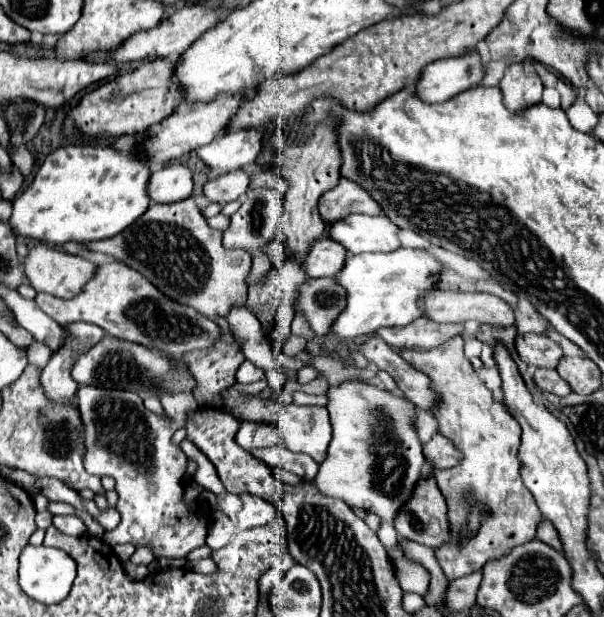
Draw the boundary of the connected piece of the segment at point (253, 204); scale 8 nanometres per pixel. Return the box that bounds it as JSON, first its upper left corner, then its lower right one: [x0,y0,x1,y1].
[224,189,282,285]

